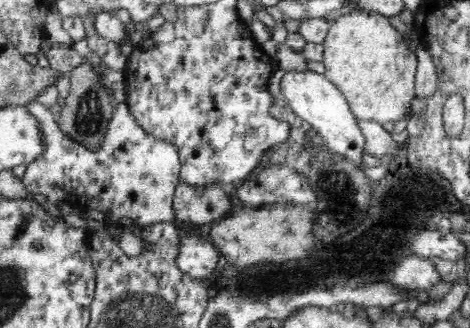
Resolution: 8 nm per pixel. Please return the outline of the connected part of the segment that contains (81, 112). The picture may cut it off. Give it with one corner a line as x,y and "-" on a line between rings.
83,63
74,68
70,74
70,92
64,99
64,107
60,110
59,129
81,147
96,151
102,147
111,122
115,103
111,91
97,83
92,64

